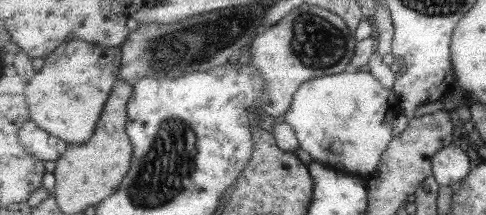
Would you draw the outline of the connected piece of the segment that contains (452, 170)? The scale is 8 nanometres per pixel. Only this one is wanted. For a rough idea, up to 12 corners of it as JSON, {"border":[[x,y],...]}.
{"border":[[456,145],[431,158],[431,176],[452,186],[469,173],[468,157]]}

